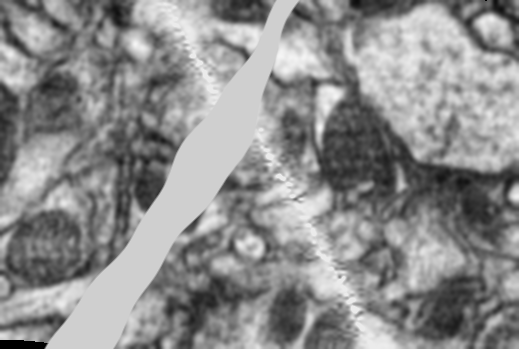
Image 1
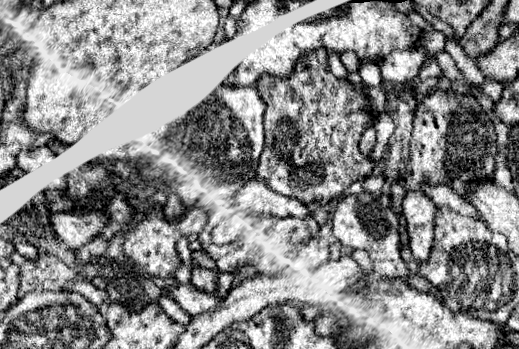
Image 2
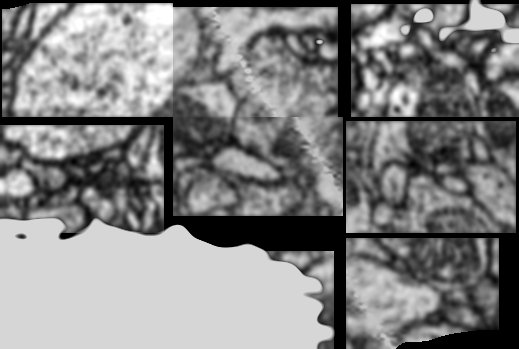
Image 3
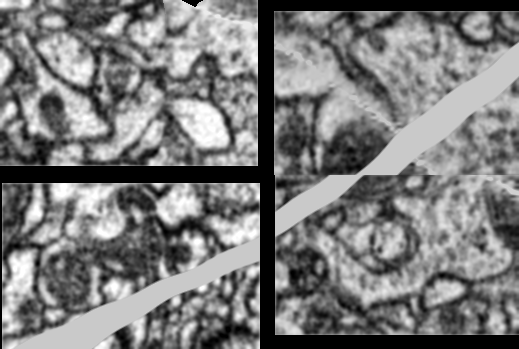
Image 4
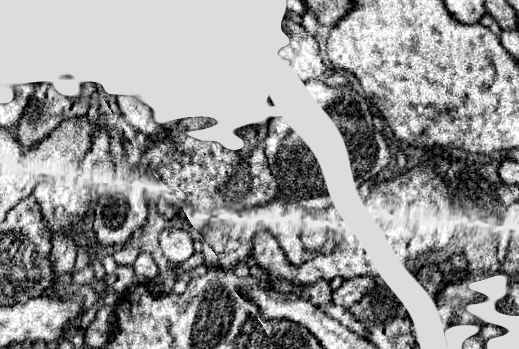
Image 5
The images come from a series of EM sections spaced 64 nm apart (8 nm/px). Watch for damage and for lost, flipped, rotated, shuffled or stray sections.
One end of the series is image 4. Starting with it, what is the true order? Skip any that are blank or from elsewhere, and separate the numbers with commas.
4, 5, 1, 2, 3

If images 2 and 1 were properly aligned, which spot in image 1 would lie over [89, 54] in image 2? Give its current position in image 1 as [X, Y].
[466, 98]

